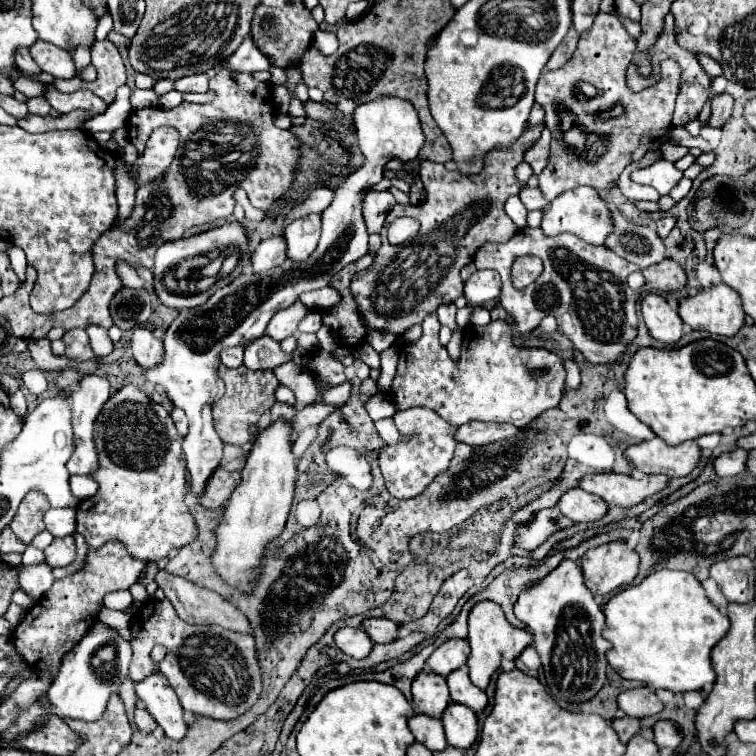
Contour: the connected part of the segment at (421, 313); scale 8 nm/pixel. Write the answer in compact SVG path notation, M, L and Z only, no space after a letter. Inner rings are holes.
M545 125L525 129L521 139L513 147L501 147L489 151L483 159L483 169L477 175L461 175L457 171L447 171L443 165L433 161L421 161L421 179L427 189L427 199L419 205L397 203L381 231L383 245L375 255L369 269L359 271L351 279L351 295L359 303L359 315L365 323L365 331L381 331L403 335L415 323L421 323L429 313L433 313L441 303L455 301L463 295L461 267L473 261L475 251L487 241L507 243L515 233L517 225L507 217L503 205L509 195L517 195L525 183L517 181L515 167L523 161L523 153L529 145L539 139ZM397 217L415 217L421 223L419 233L405 245L387 243L387 227Z

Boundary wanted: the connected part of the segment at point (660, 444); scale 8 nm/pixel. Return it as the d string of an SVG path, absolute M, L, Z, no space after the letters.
M653 437L625 449L625 457L643 473L663 473L667 477L685 477L697 465L701 451L695 441L681 445L667 445L663 439Z

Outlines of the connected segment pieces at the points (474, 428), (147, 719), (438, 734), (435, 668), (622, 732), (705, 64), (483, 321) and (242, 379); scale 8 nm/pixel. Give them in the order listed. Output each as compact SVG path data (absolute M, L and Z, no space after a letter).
M465 423L457 427L457 441L467 445L487 445L499 439L509 439L519 429L509 423Z
M137 707L135 709L135 725L141 729L141 731L145 731L145 733L151 733L155 727L157 727L157 723L155 723L155 719L149 715L149 711L145 711L143 707Z
M413 715L409 717L409 729L413 731L415 739L423 745L427 745L431 751L441 751L447 747L445 733L441 719L429 719L429 715Z
M453 637L453 639L443 641L431 653L431 657L425 663L425 669L433 671L437 675L447 677L451 671L455 671L455 669L459 669L459 667L465 665L467 655L469 655L469 643L467 643L467 639L455 639Z
M619 715L619 717L615 717L611 721L611 727L617 731L621 743L627 743L639 731L639 719L627 717L627 715Z
M701 55L701 57L699 57L699 63L701 63L701 67L707 71L709 77L719 77L719 75L721 75L721 65L717 65L711 57Z
M477 307L473 310L471 323L474 326L484 326L491 321L490 311L485 308Z
M219 365L219 375L225 381L225 395L213 403L213 421L215 421L215 431L221 437L223 443L231 445L243 445L253 439L253 429L257 427L259 417L271 409L275 403L275 387L279 385L277 377L273 371L249 371L247 367L237 367L229 369L225 365Z

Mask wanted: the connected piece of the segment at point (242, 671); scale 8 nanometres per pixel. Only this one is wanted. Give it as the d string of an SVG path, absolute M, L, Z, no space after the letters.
M161 599L145 603L133 615L133 659L129 665L131 681L141 681L153 671L149 655L155 645L163 645L167 649L167 657L159 663L159 669L169 679L185 711L213 719L235 719L257 701L261 693L261 671L255 657L253 635L241 635L225 627L189 625L179 619L169 599Z

